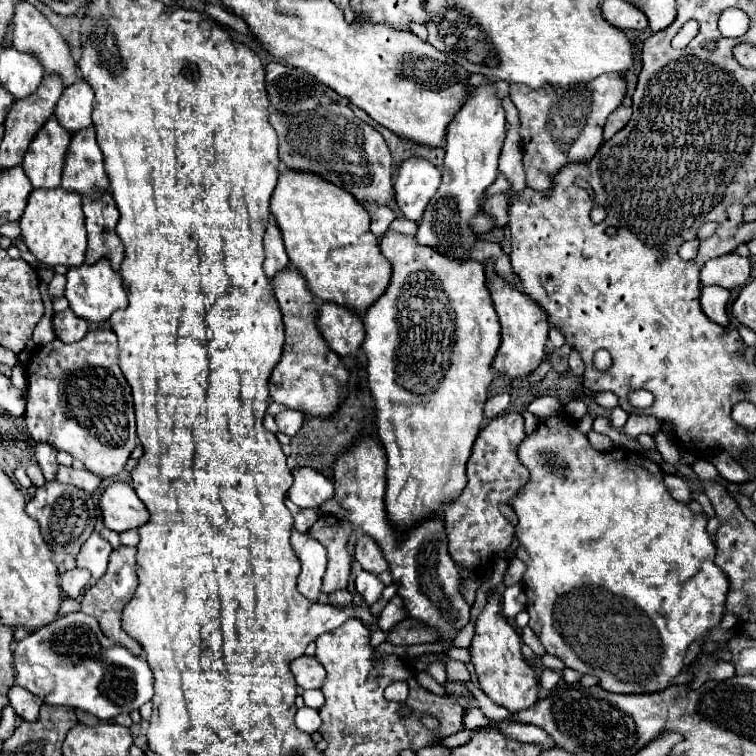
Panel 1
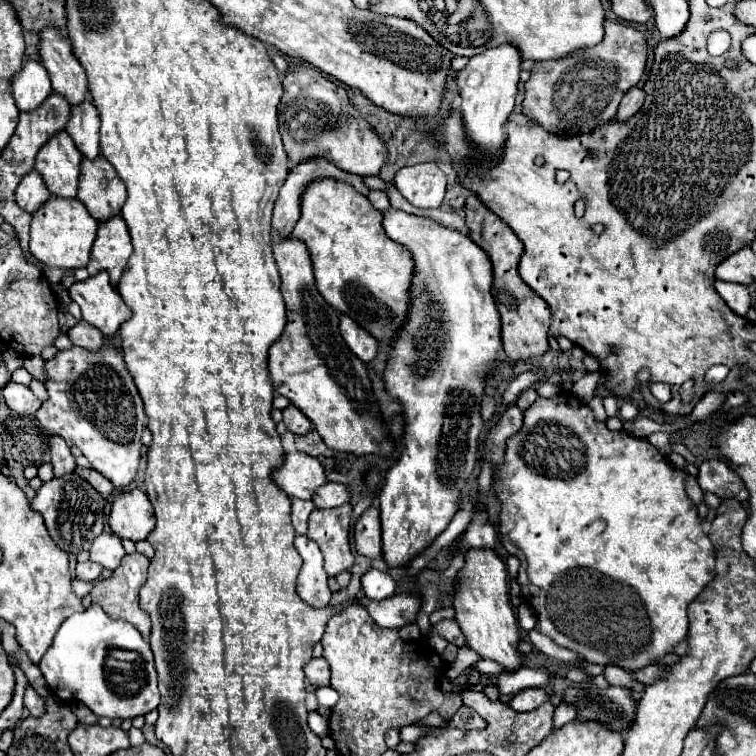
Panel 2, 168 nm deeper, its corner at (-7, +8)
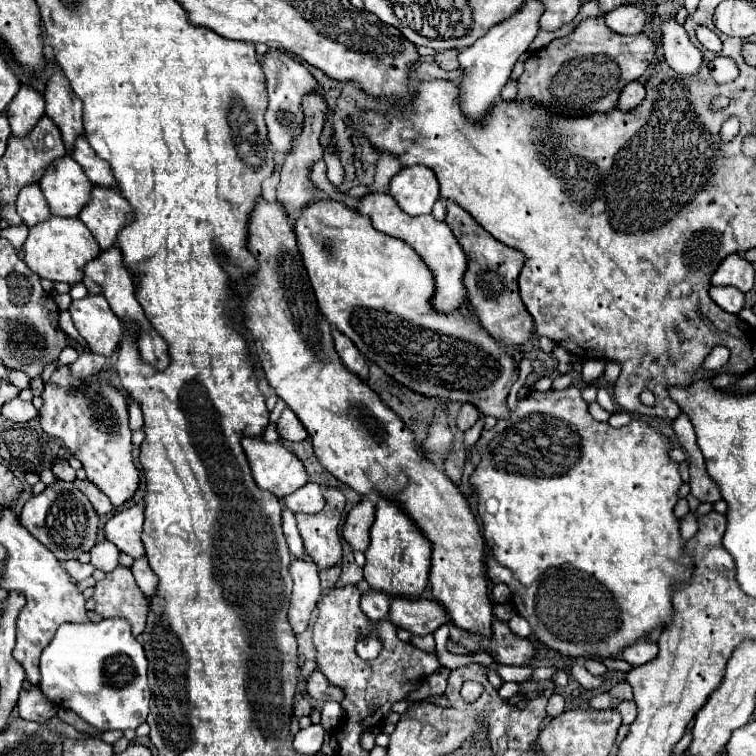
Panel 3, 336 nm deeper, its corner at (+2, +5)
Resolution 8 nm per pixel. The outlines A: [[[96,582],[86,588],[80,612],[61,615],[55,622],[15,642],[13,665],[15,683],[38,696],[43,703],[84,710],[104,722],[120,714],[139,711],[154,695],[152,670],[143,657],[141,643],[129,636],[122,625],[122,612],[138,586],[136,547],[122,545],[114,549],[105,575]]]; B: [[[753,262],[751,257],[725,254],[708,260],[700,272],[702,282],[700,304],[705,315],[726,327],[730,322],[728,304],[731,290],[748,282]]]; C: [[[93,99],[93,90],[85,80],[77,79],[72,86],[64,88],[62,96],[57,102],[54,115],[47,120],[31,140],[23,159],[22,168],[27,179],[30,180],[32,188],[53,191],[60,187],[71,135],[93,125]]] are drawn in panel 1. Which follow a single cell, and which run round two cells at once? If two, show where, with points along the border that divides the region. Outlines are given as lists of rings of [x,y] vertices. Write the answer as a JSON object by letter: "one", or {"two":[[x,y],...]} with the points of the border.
{"A":{"two":[[80,612],[90,614],[113,642],[142,655]]},"B":{"two":[[702,285],[720,285],[730,291]]},"C":{"two":[[54,115],[58,123],[72,134]]}}

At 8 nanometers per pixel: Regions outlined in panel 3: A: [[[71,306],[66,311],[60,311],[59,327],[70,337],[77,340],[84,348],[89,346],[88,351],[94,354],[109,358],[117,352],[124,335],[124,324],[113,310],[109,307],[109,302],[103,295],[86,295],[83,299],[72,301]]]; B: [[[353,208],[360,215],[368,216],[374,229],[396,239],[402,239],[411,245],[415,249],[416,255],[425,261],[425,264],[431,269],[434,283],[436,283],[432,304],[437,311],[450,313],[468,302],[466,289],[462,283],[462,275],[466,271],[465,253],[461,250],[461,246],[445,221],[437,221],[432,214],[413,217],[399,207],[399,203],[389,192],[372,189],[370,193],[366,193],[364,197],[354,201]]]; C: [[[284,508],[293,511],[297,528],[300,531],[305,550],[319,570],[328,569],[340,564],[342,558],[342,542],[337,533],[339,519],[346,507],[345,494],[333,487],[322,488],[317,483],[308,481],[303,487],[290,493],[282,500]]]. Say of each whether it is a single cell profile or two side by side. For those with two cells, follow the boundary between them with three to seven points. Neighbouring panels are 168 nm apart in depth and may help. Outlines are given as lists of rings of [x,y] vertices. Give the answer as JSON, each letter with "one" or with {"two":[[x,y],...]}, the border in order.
{"A":{"two":[[68,310],[78,334],[87,344]]},"B":"one","C":{"two":[[322,488],[324,505],[319,512],[299,512],[295,514]]}}

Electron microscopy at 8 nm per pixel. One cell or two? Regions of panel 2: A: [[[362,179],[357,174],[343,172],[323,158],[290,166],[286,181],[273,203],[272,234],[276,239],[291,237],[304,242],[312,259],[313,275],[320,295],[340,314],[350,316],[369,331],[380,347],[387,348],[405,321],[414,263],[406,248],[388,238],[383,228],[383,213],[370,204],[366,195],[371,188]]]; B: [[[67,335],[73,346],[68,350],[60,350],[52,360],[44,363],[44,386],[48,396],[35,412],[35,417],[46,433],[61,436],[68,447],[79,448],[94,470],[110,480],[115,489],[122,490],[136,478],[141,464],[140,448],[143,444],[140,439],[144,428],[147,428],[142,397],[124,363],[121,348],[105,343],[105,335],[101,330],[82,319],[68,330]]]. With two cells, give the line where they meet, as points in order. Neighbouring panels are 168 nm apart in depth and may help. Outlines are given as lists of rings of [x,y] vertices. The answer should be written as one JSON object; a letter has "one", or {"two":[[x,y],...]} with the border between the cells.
{"A":{"two":[[365,195],[349,183],[335,177],[314,179],[299,196],[299,218],[290,236]]},"B":{"two":[[104,343],[96,349],[73,345]]}}

